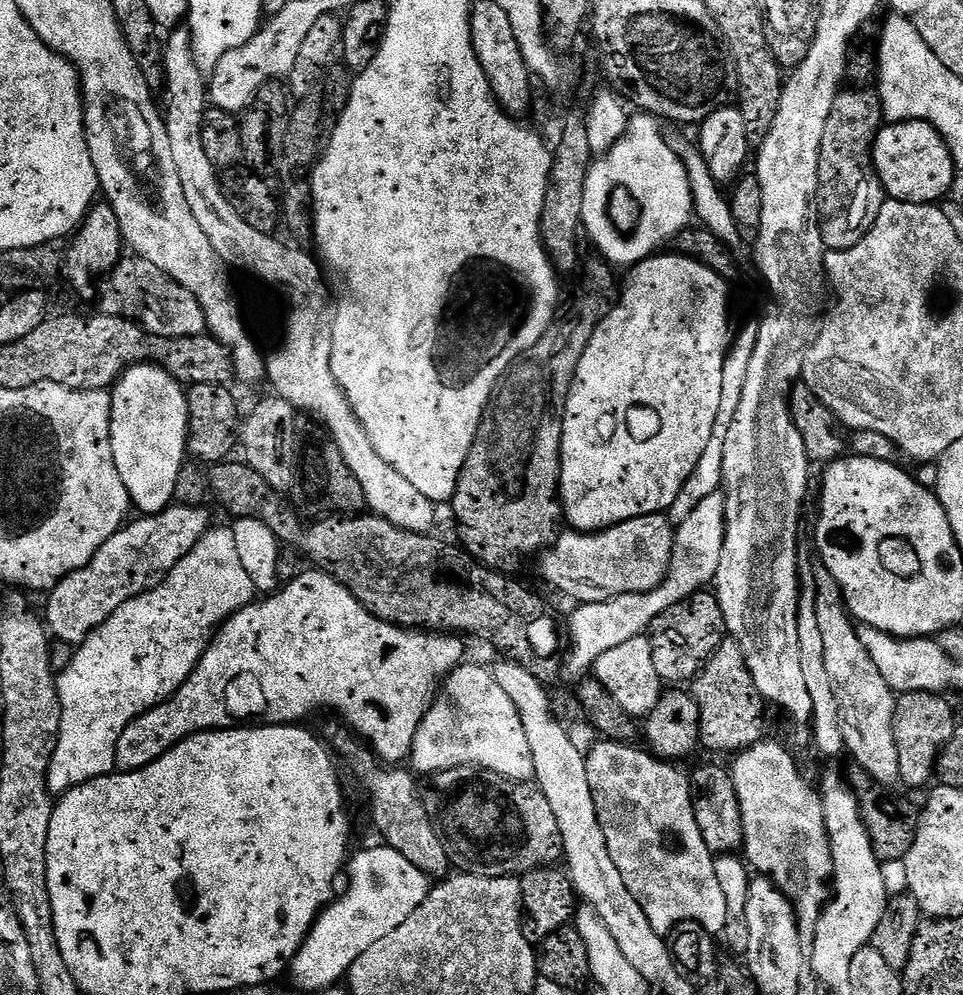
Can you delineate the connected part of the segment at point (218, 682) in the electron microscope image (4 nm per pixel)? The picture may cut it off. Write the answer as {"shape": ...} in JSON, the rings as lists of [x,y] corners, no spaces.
{"shape":[[[305,570],[300,575],[293,575],[288,585],[281,587],[275,594],[269,595],[259,604],[253,602],[245,608],[239,608],[233,616],[219,625],[218,631],[213,635],[209,645],[204,649],[203,656],[196,663],[196,669],[186,678],[186,682],[173,696],[168,697],[164,703],[130,722],[126,730],[122,730],[122,738],[118,738],[116,747],[116,766],[121,772],[137,772],[139,768],[145,768],[147,764],[154,763],[162,754],[166,754],[178,742],[182,742],[188,736],[199,732],[211,732],[221,728],[234,728],[237,726],[256,726],[261,722],[264,724],[300,724],[307,716],[320,712],[323,708],[329,708],[340,716],[345,716],[347,727],[351,728],[361,740],[367,742],[377,757],[384,762],[404,762],[411,757],[414,734],[422,722],[422,718],[428,712],[428,707],[434,703],[434,697],[438,692],[438,685],[447,677],[453,668],[457,667],[465,659],[464,644],[459,635],[437,634],[431,630],[413,630],[402,628],[398,624],[387,624],[379,620],[370,610],[366,610],[354,598],[354,594],[345,584],[339,582],[327,572],[319,570]]]}

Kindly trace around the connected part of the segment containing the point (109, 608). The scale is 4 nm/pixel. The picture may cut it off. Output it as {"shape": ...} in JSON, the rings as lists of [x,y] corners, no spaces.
{"shape":[[[173,503],[154,513],[125,523],[94,554],[86,566],[74,570],[58,585],[60,592],[60,636],[64,640],[84,641],[133,596],[156,587],[188,551],[210,530],[208,512],[188,504]]]}

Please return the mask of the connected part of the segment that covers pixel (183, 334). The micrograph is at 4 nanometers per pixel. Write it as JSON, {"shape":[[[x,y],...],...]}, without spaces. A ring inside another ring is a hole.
{"shape":[[[121,259],[103,281],[105,284],[100,288],[103,315],[134,320],[151,336],[162,336],[171,340],[205,335],[204,307],[198,302],[198,298],[191,296],[181,284],[159,272],[148,260],[131,259]]]}

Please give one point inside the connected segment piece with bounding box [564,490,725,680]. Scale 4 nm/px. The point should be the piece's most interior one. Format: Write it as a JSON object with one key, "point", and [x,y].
{"point":[697,544]}

